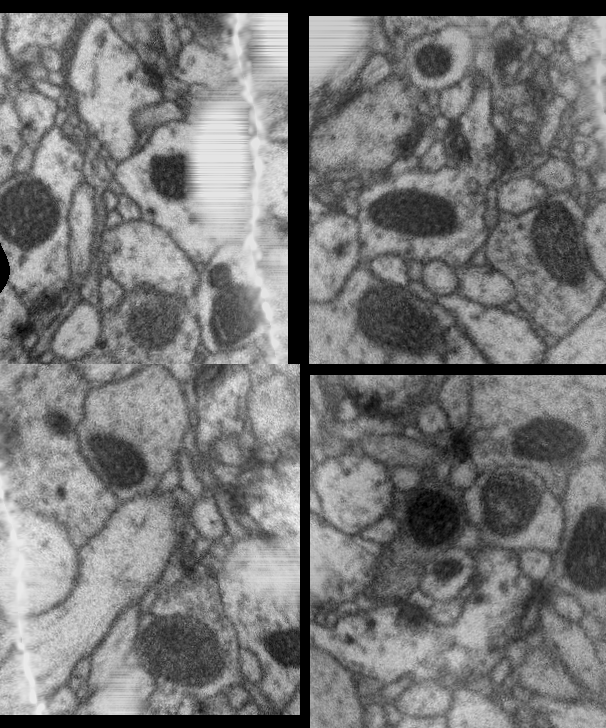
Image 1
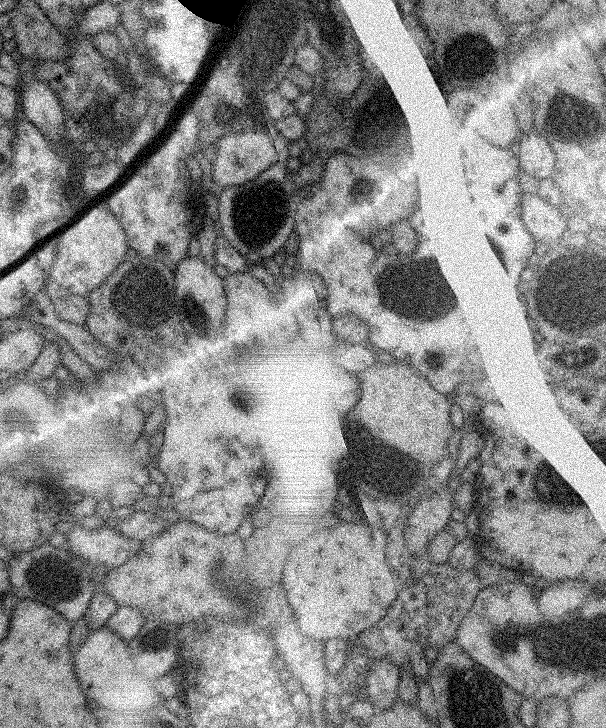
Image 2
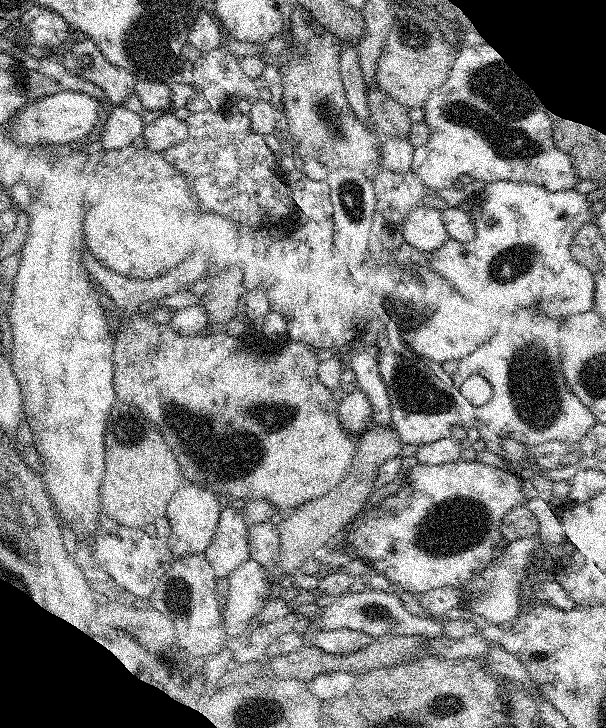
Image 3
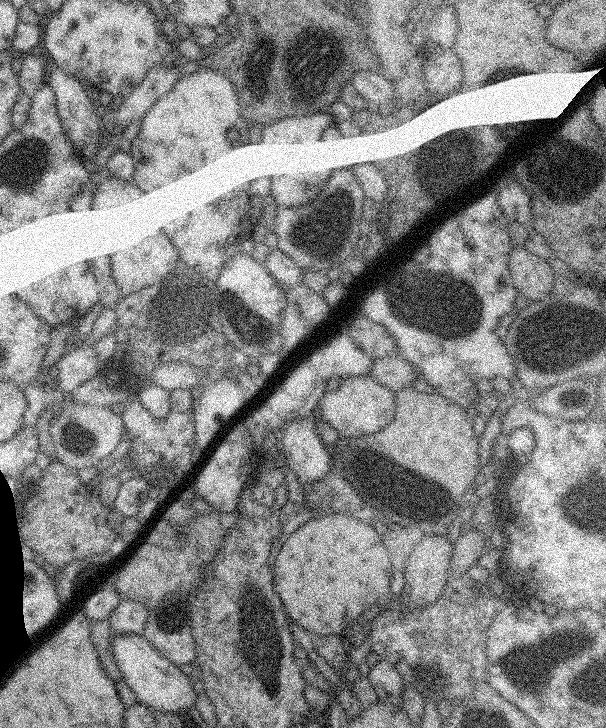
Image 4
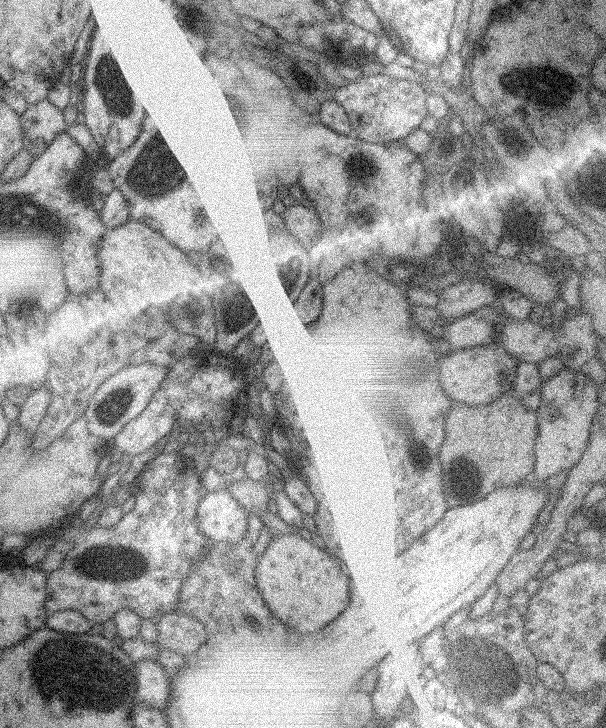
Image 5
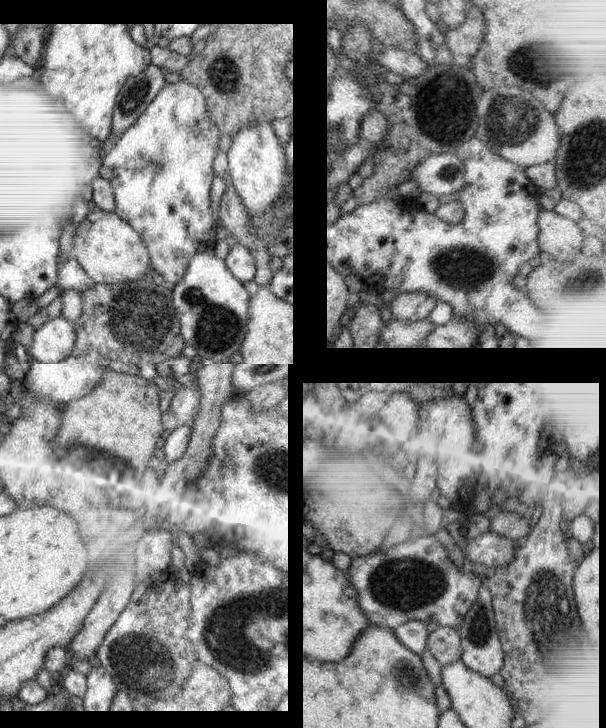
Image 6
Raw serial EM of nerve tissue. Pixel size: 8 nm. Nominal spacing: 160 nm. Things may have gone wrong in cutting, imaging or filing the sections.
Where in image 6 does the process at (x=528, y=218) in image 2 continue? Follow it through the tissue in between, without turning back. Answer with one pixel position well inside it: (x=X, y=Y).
(x=560, y=237)

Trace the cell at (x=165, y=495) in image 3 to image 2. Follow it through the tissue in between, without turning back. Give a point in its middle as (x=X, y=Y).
(x=383, y=448)

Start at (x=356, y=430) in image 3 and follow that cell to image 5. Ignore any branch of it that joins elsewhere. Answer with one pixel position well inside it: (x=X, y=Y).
(x=306, y=309)

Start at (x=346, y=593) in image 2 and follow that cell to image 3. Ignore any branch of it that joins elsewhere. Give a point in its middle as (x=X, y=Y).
(x=143, y=232)

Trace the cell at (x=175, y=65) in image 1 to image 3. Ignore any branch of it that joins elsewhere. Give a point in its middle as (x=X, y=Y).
(x=598, y=534)

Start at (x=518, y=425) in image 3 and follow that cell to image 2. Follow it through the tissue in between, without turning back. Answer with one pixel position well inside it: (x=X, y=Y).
(x=151, y=193)

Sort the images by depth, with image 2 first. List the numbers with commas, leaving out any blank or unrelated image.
2, 4, 6, 1, 5, 3

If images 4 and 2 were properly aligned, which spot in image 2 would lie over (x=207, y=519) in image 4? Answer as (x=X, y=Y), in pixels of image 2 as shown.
(x=206, y=532)

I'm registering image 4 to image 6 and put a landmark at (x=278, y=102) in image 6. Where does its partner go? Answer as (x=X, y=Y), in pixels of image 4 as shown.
(x=319, y=108)

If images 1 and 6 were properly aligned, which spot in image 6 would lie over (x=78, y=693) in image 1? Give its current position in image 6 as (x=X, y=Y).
(x=58, y=695)

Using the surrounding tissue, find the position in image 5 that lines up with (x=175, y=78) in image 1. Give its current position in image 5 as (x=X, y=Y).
(x=215, y=11)

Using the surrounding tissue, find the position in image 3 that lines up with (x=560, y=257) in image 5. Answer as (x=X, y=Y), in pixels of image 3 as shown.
(x=251, y=620)

